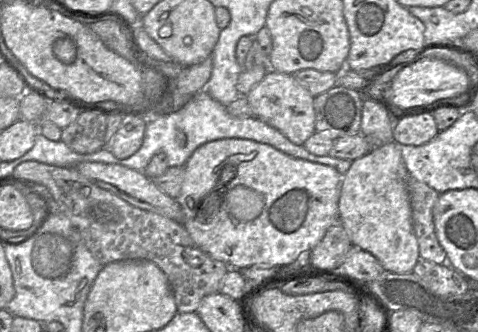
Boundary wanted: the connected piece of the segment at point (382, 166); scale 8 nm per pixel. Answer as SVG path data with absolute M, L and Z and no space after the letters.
M395 141L373 148L368 154L351 162L350 168L342 178L339 221L346 230L354 248L371 253L385 271L398 274L413 272L414 266L420 259L419 245L412 222L408 171Z

